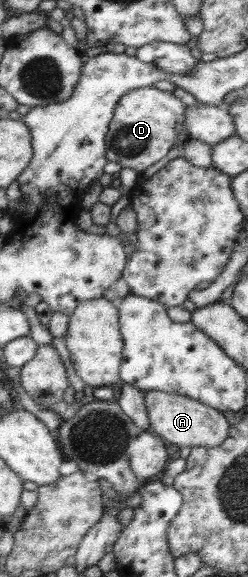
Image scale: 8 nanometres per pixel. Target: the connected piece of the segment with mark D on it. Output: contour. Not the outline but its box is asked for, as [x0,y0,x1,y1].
[105,86,189,173]

